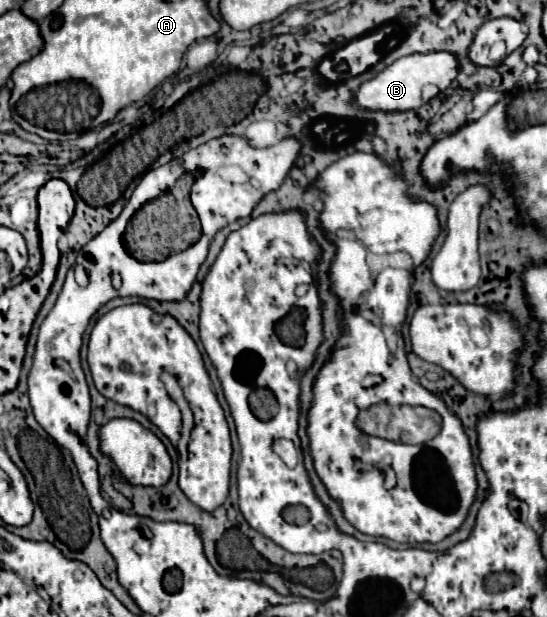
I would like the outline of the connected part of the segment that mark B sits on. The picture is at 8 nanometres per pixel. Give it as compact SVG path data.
M432 51L432 53L412 53L400 57L390 67L380 71L374 79L364 81L356 93L356 103L364 109L374 111L410 111L418 109L422 101L422 87L436 85L444 91L458 75L458 59L454 53L448 51Z

